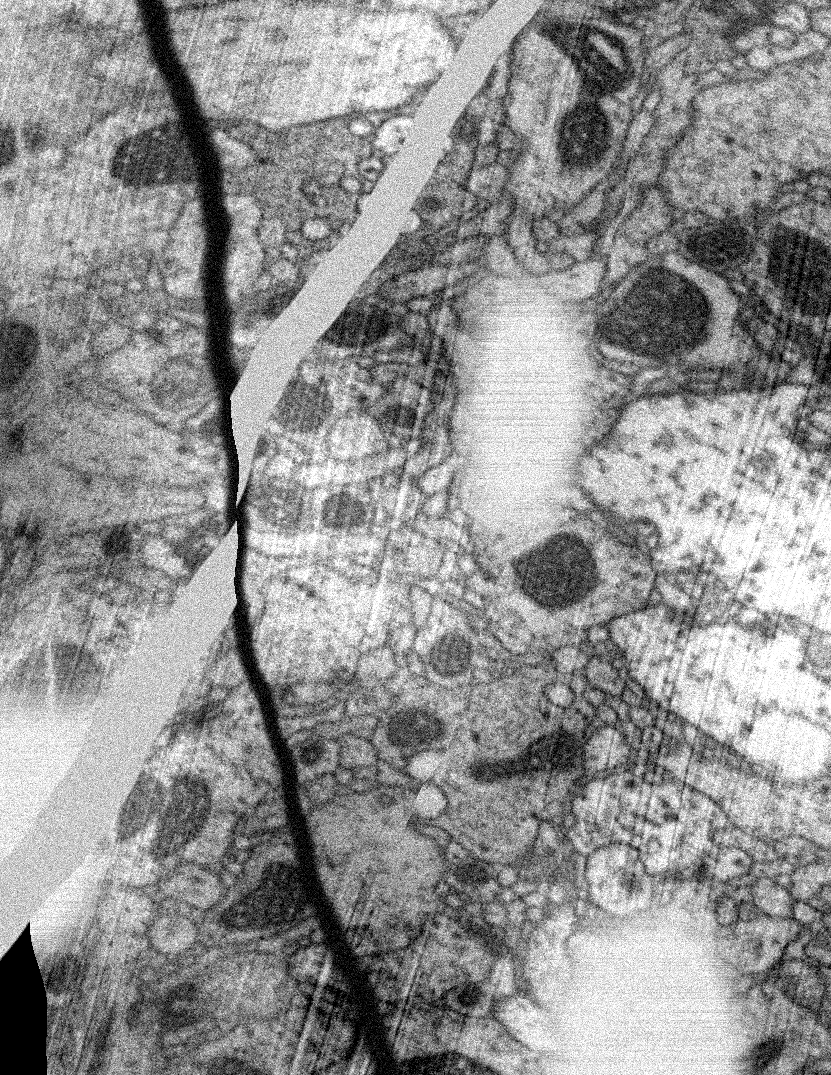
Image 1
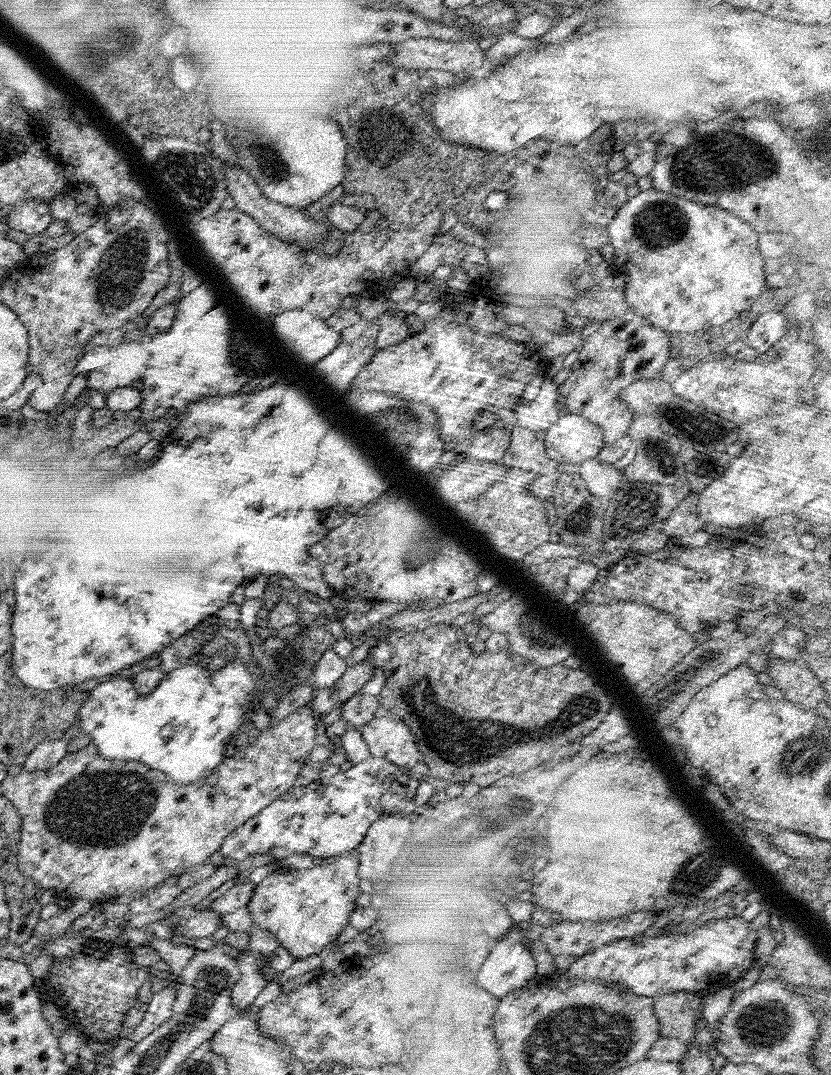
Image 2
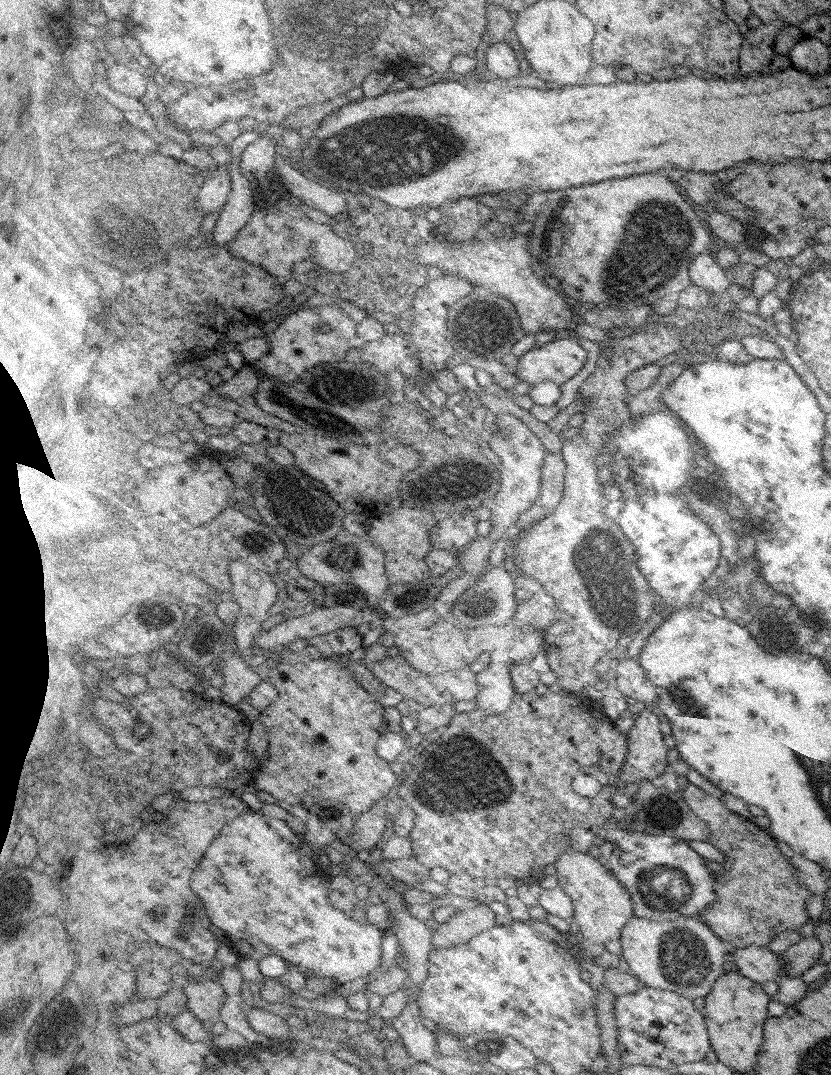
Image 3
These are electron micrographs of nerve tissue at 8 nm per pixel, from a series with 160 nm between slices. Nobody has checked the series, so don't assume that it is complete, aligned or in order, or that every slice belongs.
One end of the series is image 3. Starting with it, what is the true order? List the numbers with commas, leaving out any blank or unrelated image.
3, 1, 2

